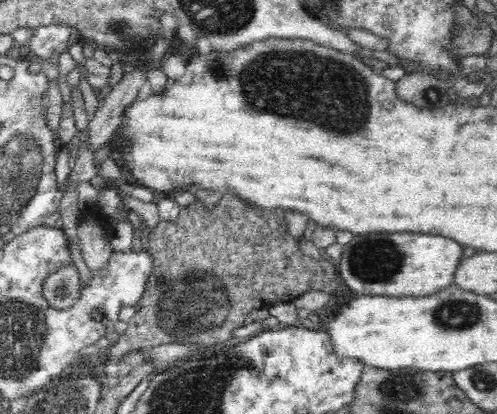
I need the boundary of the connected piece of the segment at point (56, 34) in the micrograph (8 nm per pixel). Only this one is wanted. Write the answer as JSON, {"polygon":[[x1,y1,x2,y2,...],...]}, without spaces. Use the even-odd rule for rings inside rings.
{"polygon":[[66,25,41,26,35,28,30,36,28,50,34,59,57,60,62,52,67,51,71,27]]}

